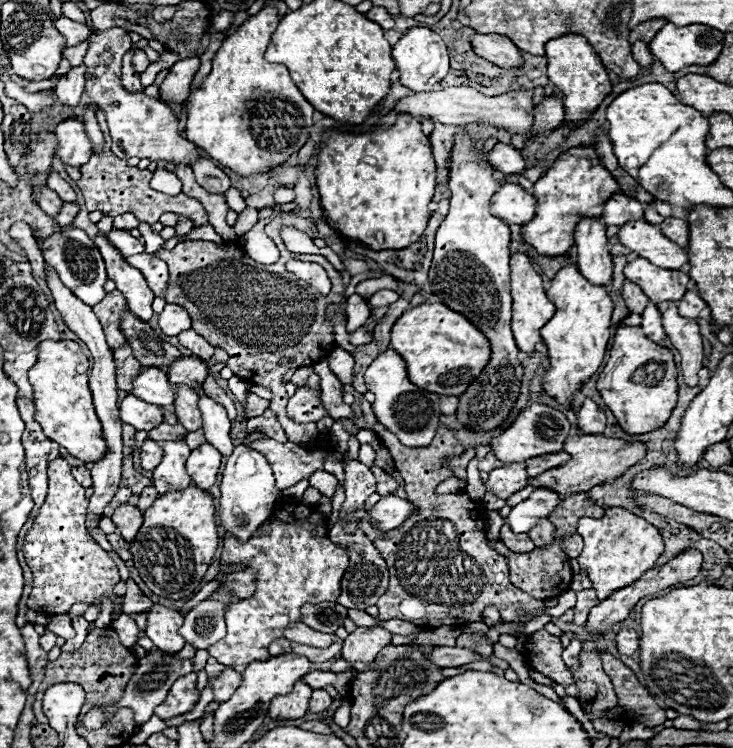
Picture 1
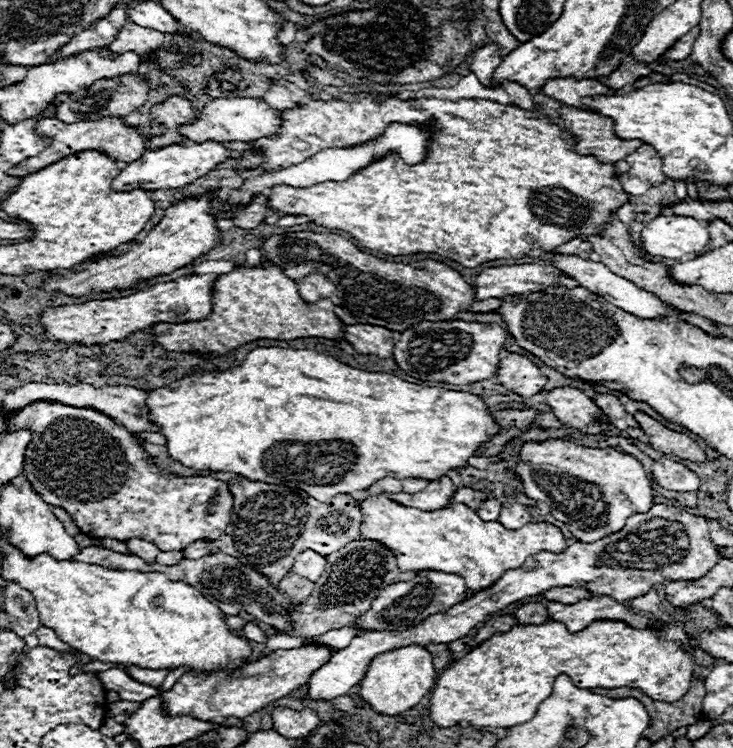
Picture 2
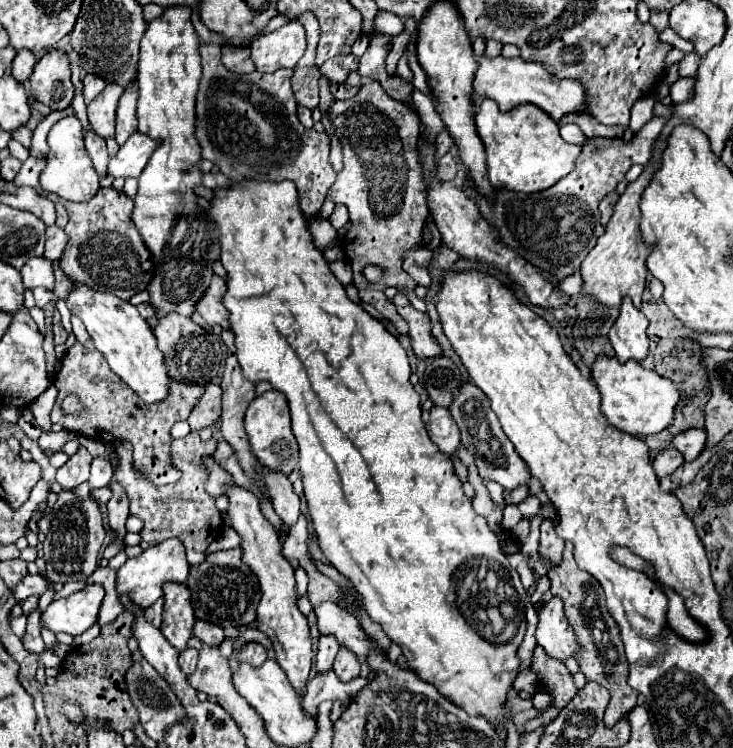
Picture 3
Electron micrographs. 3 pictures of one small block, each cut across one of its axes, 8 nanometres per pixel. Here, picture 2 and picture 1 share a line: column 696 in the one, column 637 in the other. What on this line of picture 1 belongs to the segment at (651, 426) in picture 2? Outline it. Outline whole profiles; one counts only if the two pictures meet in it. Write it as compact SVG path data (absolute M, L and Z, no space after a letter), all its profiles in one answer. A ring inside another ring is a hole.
M584 434L584 436L570 436L566 438L566 448L570 454L570 460L562 466L556 466L554 470L546 470L544 474L538 474L534 478L528 478L528 484L534 488L548 488L554 490L562 496L568 494L576 494L582 490L592 490L594 486L602 484L602 482L612 482L618 476L622 476L630 466L638 464L644 454L646 448L644 444L628 444L624 440L618 438L606 438L606 436L592 436L592 434Z

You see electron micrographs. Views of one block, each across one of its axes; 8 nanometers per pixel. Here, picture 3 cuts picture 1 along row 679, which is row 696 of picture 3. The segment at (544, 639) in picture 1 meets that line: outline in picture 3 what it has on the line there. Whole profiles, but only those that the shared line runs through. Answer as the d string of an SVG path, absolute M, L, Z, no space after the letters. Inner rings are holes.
M542 646L534 648L534 656L532 656L530 668L536 672L538 684L552 696L552 704L548 708L544 708L536 718L526 722L526 726L524 726L526 732L532 732L538 726L544 726L550 720L554 720L558 710L562 710L576 696L576 692L578 692L574 682L572 682L572 674L564 666L564 662L552 660L542 650Z

